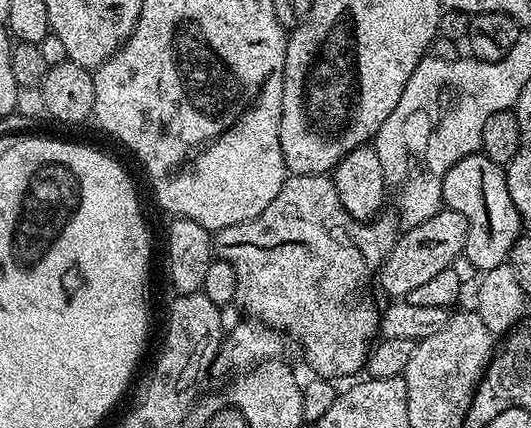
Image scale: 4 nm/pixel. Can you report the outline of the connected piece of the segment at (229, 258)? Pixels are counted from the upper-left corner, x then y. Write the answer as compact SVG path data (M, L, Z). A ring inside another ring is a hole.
M288 175L287 181L281 186L281 190L277 194L277 198L273 198L273 202L269 202L269 206L265 206L265 210L261 210L261 214L257 214L257 218L246 220L240 224L234 224L228 228L222 228L213 236L213 252L218 259L229 262L229 266L233 266L233 270L237 274L237 294L234 303L239 304L239 308L244 312L244 317L250 318L252 321L265 324L272 330L284 330L287 328L286 335L293 339L299 340L299 344L303 347L303 352L307 355L307 360L311 363L311 368L316 377L319 378L336 378L335 376L351 376L354 372L362 373L367 363L369 349L372 347L373 340L371 335L376 335L379 322L381 319L380 309L374 308L367 300L358 300L357 297L351 296L358 288L363 288L367 283L372 283L373 277L383 266L383 261L391 252L391 247L395 245L397 239L397 220L394 215L380 215L378 218L364 222L362 220L352 220L351 216L345 210L345 206L341 206L341 198L337 194L334 183L326 175L321 176L297 176Z

